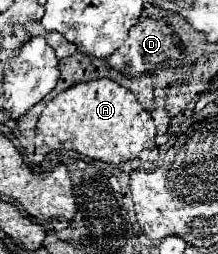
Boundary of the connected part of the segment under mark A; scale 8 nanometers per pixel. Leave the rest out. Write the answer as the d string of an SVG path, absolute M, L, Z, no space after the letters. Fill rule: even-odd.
M109 78L75 84L51 100L37 122L35 146L37 164L41 164L47 154L55 150L75 150L91 160L109 164L119 164L133 158L147 162L159 160L155 144L155 122L151 114L141 108L141 104L127 88Z

